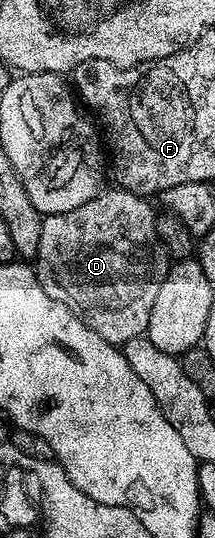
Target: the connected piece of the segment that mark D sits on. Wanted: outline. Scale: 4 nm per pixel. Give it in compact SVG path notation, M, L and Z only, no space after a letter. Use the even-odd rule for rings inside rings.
M104 188L95 198L89 199L87 203L82 203L71 211L44 216L41 227L41 243L37 247L37 255L33 258L33 268L45 295L49 295L49 299L57 299L57 303L65 303L65 307L69 307L69 311L73 311L73 315L77 315L77 319L81 319L81 323L85 327L97 331L97 335L101 335L101 339L105 339L109 344L122 347L129 339L146 334L149 327L149 311L153 311L153 302L157 299L157 291L161 288L161 283L165 283L169 272L169 258L157 235L155 227L157 213L156 210L151 210L151 205L147 202L150 200L146 196L131 193L127 189L110 188Z

